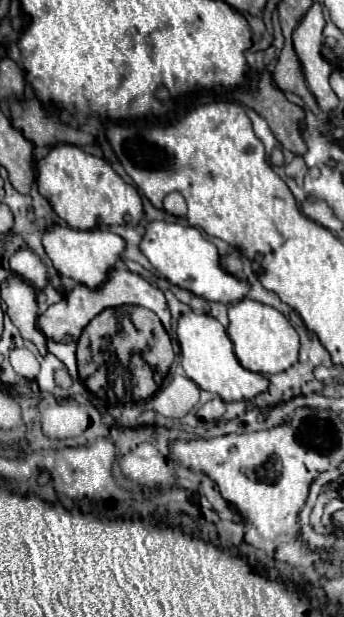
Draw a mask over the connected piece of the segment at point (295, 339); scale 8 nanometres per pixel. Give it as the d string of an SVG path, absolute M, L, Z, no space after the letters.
M241 299L229 305L229 327L227 335L235 347L239 363L255 373L281 373L297 363L299 359L299 335L293 325L273 307L253 299Z

